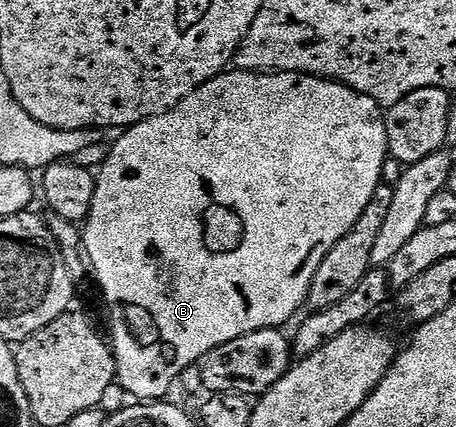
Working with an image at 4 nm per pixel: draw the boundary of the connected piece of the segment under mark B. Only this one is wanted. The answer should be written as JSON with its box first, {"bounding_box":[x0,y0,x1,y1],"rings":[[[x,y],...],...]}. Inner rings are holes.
{"bounding_box":[82,70,390,402],"rings":[[[225,70],[210,82],[198,86],[198,90],[194,90],[186,98],[182,98],[182,102],[178,102],[176,108],[171,108],[170,111],[158,114],[154,118],[146,118],[130,128],[123,129],[117,136],[120,137],[117,138],[116,145],[109,150],[108,157],[105,158],[100,172],[97,171],[95,173],[95,198],[92,199],[92,209],[88,212],[88,219],[82,228],[83,246],[89,252],[91,271],[96,271],[96,280],[100,283],[100,288],[104,291],[105,298],[112,304],[120,304],[121,310],[124,311],[124,325],[113,330],[112,336],[110,335],[110,347],[116,358],[117,369],[122,373],[122,380],[124,376],[125,390],[130,395],[136,396],[132,398],[140,402],[163,401],[167,397],[164,395],[171,390],[172,384],[174,388],[174,385],[179,381],[184,368],[197,363],[207,352],[213,352],[218,346],[222,346],[226,342],[230,342],[247,332],[257,332],[263,328],[280,328],[284,326],[284,323],[300,307],[303,309],[308,299],[310,286],[314,282],[314,274],[318,274],[318,266],[322,266],[326,254],[330,254],[330,250],[334,245],[358,222],[362,210],[366,210],[370,198],[374,198],[374,190],[378,190],[378,186],[385,179],[384,163],[389,163],[390,160],[385,113],[382,111],[381,105],[377,104],[375,100],[371,100],[370,97],[362,95],[361,92],[356,92],[344,84],[337,84],[334,80],[326,80],[319,76],[305,76],[298,72],[241,72],[239,70]]]}

